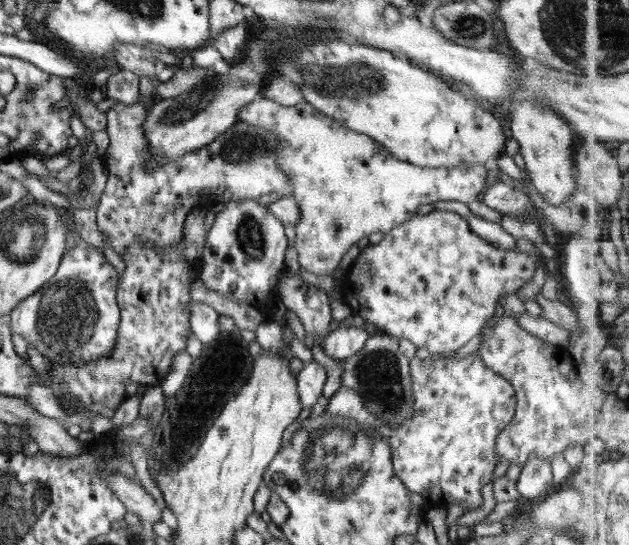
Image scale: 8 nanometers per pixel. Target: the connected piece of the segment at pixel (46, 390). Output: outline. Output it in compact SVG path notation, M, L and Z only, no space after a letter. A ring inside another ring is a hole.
M33 382L33 384L29 386L26 402L40 414L56 419L66 430L75 424L80 425L81 431L91 431L90 424L92 420L86 419L85 416L80 413L71 415L68 411L65 411L59 406L59 400L55 400L51 386L45 386L43 382L39 382L39 384Z

